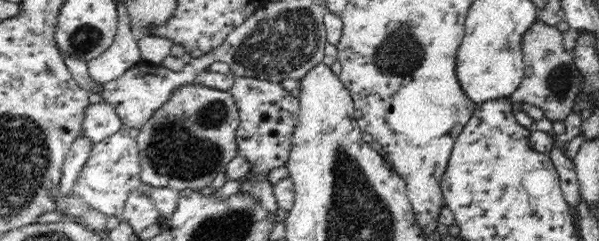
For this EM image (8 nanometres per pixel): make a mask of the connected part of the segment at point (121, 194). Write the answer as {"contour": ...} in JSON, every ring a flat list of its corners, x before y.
{"contour":[[123,124,118,132,106,140,93,144,84,169,74,185,74,194,81,196,90,208,100,210,107,216,119,217,128,194,142,184,140,149,135,137,129,135,129,129]]}

